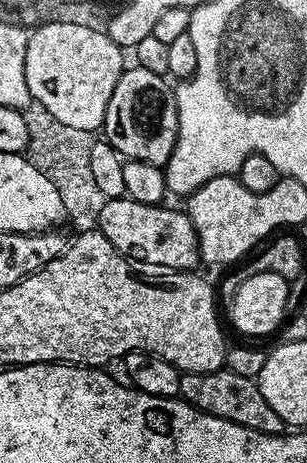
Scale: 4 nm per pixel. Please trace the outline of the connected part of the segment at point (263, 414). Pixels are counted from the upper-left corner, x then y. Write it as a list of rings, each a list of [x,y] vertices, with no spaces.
[[[227,369],[211,373],[182,374],[180,398],[203,413],[223,417],[223,421],[235,421],[235,425],[255,429],[259,433],[279,435],[286,430],[279,413],[275,413],[275,409],[271,409],[271,405],[267,405],[263,393],[259,393],[256,379],[239,377],[239,373],[231,373]]]

